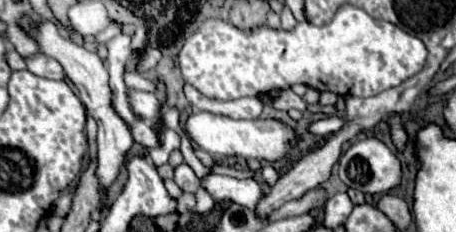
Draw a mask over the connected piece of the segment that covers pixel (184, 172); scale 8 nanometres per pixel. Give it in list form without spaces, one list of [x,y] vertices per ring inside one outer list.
[[[181,164],[175,168],[175,182],[183,192],[197,192],[199,188],[199,178],[187,164]]]

